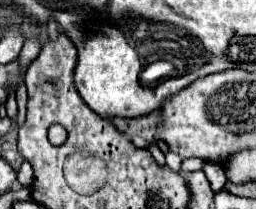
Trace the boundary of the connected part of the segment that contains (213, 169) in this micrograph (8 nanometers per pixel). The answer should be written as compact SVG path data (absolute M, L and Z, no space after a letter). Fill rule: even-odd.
M207 162L202 170L210 181L214 193L218 193L218 191L220 191L227 182L224 168L221 165Z

